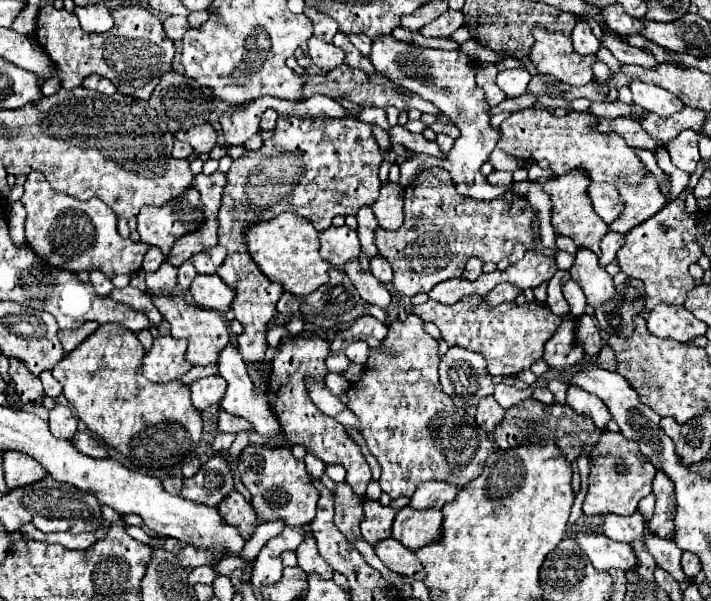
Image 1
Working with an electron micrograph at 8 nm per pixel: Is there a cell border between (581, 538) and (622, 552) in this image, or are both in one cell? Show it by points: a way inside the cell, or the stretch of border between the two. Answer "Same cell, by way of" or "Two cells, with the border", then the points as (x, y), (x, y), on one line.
Same cell, by way of (603, 550)

